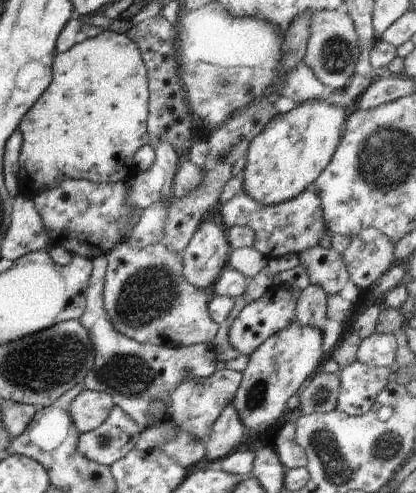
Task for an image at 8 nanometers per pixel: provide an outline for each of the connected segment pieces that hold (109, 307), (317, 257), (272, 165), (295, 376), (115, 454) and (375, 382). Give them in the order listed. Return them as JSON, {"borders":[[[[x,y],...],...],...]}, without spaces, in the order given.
{"borders":[[[[120,242],[106,254],[104,306],[113,327],[137,343],[169,347],[210,344],[218,323],[209,315],[210,290],[192,286],[183,274],[181,256],[162,243],[133,249]]],[[[316,245],[299,252],[298,258],[311,284],[319,286],[327,295],[338,295],[350,280],[343,256],[332,247]]],[[[311,100],[299,104],[284,114],[276,115],[264,130],[249,144],[243,172],[243,192],[263,207],[285,203],[312,187],[313,182],[330,164],[343,134],[348,113],[344,108],[326,104],[325,100]]],[[[292,321],[282,331],[267,338],[250,356],[240,386],[231,404],[238,418],[250,432],[266,432],[274,424],[289,418],[286,402],[316,374],[322,365],[323,353],[328,346],[322,342],[322,332],[314,327],[302,326]]],[[[114,406],[98,428],[81,433],[77,449],[82,456],[109,467],[134,449],[140,433],[139,426]]],[[[354,361],[350,366],[339,370],[338,375],[341,382],[340,392],[337,398],[337,409],[353,417],[366,414],[371,409],[378,393],[386,386],[389,367],[369,367],[364,363]]]]}

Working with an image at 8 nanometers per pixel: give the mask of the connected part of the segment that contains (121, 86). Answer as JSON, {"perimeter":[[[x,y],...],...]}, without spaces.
{"perimeter":[[[102,31],[93,38],[88,38],[81,43],[76,43],[72,48],[66,52],[55,53],[52,63],[52,80],[50,86],[44,91],[44,94],[38,98],[34,106],[26,111],[22,117],[17,130],[20,131],[23,141],[19,156],[19,173],[18,186],[22,195],[33,199],[39,192],[43,190],[54,188],[58,186],[62,180],[68,179],[86,179],[93,183],[113,183],[113,182],[127,182],[131,179],[128,172],[130,162],[133,156],[150,142],[150,137],[147,129],[147,120],[149,115],[149,86],[147,79],[147,68],[145,62],[142,60],[140,49],[138,45],[128,38],[124,33],[119,34],[115,31]]]}

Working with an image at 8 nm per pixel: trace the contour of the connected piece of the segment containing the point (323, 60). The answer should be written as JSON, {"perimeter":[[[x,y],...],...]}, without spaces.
{"perimeter":[[[344,9],[318,10],[311,16],[310,36],[305,48],[305,65],[316,75],[316,78],[328,88],[344,88],[354,74],[356,63],[361,55],[361,48],[356,41],[358,34],[350,15]]]}

